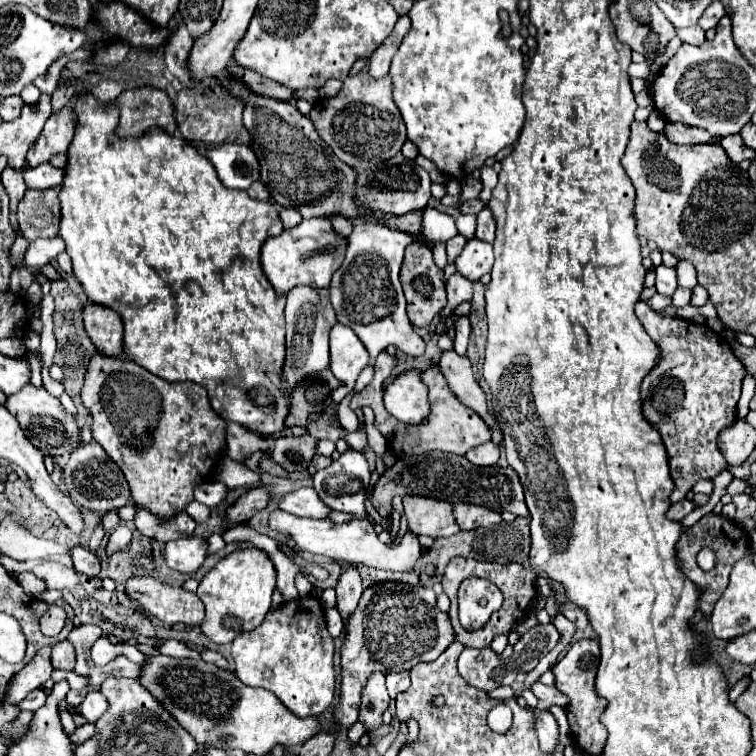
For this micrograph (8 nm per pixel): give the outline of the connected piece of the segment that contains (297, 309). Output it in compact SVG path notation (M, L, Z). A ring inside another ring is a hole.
M294 287L286 295L286 363L282 375L270 375L270 381L280 387L286 381L292 387L304 385L304 379L312 371L322 371L330 365L328 357L328 333L338 323L336 313L330 303L330 289L316 289L316 287Z

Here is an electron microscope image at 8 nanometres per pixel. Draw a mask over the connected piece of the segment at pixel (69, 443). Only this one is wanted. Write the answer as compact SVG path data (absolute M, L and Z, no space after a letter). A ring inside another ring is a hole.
M30 383L24 385L18 393L8 395L6 409L16 417L22 431L28 431L28 439L36 447L40 447L40 451L44 455L68 455L80 445L80 435L78 435L74 417L70 413L66 413L64 407L60 405L60 401L56 397L52 397L50 393L46 393L44 389L38 389Z

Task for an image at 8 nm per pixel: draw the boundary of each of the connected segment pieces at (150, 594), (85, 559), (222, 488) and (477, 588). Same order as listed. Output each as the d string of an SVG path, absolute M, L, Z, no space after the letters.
M130 577L126 581L126 595L140 603L144 611L156 615L160 621L174 625L198 625L204 617L204 605L196 593L170 587L154 577Z
M74 547L70 551L70 557L72 557L74 569L78 573L84 573L88 577L96 577L100 573L100 563L98 563L96 555L92 555L86 547Z
M206 481L206 483L200 483L196 489L194 489L194 499L204 503L206 507L216 507L224 501L226 497L226 485L218 483L218 481Z
M464 579L458 589L458 619L466 631L486 625L490 615L502 607L502 593L486 579Z

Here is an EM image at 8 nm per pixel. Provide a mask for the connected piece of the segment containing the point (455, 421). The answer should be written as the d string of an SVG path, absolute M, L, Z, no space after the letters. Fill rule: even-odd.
M382 351L382 355L378 355L376 363L374 363L374 379L358 393L352 397L350 401L350 409L352 411L358 411L362 407L370 407L374 411L374 427L386 437L388 441L388 449L400 459L404 457L410 457L410 455L422 455L422 453L428 453L428 451L444 451L444 453L454 453L454 455L466 455L472 447L476 445L482 445L486 441L490 441L490 427L484 423L484 419L474 413L472 409L464 407L456 397L454 393L450 391L450 387L446 385L446 379L442 377L440 369L434 365L426 371L420 373L420 379L422 383L428 387L428 399L430 399L430 415L428 415L428 423L426 425L406 425L406 423L400 423L398 419L394 419L384 403L382 403L382 395L384 395L384 383L388 381L388 377L392 375L396 367L396 355L388 355L386 351Z

